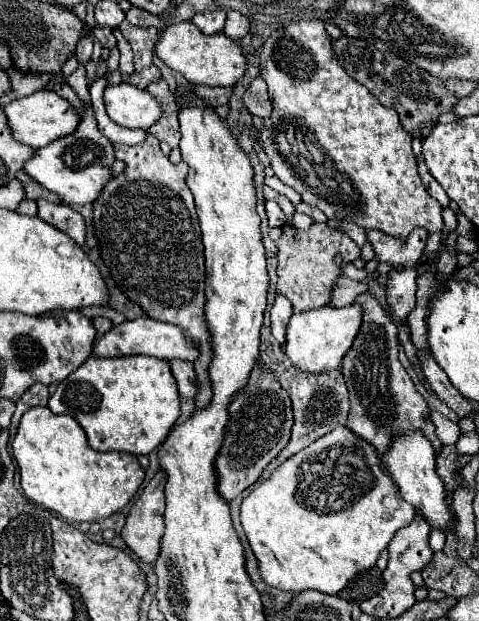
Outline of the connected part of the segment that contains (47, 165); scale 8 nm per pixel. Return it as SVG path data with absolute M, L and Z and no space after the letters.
M80 64L66 82L85 103L85 114L79 124L79 130L75 130L75 134L69 134L67 138L59 138L59 142L51 146L43 146L35 150L35 158L31 158L31 162L27 162L23 170L31 174L31 178L35 178L41 186L59 194L65 204L83 206L83 204L95 202L101 190L105 188L105 184L113 178L111 166L115 162L115 150L113 150L113 144L97 128L85 67Z

